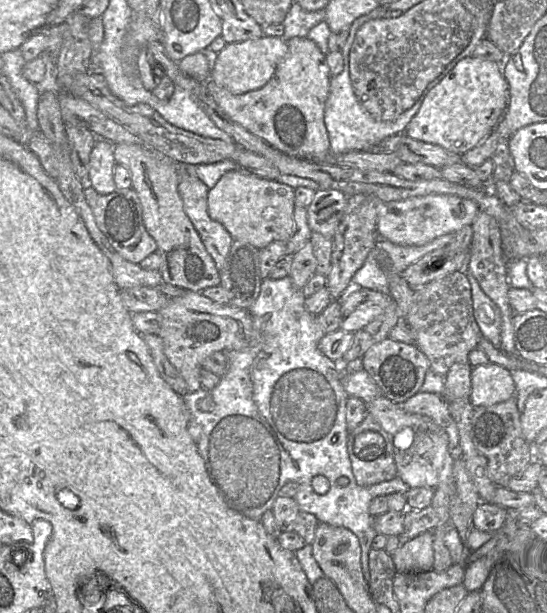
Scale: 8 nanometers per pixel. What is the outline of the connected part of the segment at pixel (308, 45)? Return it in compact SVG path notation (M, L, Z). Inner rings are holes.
M293 37L287 44L287 55L278 64L272 78L259 89L234 94L211 79L205 85L220 109L249 132L288 156L316 160L330 153L324 122L330 70L326 55L314 41L307 37Z

